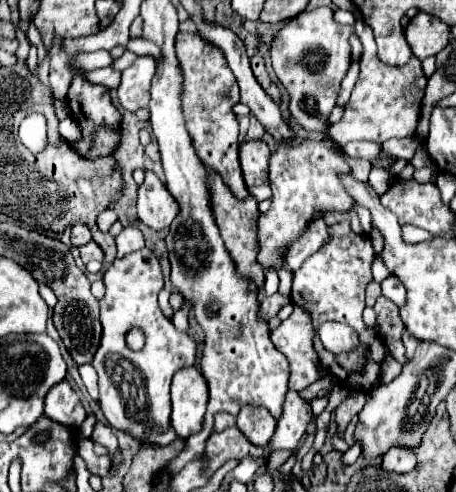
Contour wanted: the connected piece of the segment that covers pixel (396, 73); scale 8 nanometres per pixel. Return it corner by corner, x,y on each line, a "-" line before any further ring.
357,19
354,33
362,43
363,52
360,57
360,73
352,91
350,101
344,107
344,117
334,123
328,133
336,141
336,145
344,147
348,141
368,139
374,143
384,143
392,137
414,137
418,119
420,119
420,105
424,97
426,77
422,73
422,63
412,57
404,67
389,68
377,58
377,46
371,27
363,20

